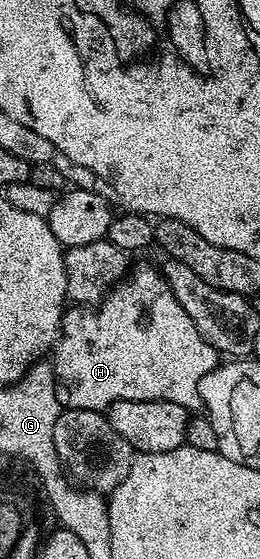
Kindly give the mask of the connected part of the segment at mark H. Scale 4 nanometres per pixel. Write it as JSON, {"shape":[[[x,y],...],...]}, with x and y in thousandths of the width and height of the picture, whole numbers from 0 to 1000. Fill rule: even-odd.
{"shape":[[[538,476],[519,483],[523,478],[431,513],[415,531],[354,558],[373,562],[323,569],[319,553],[258,556],[238,576],[242,601],[219,603],[192,633],[235,728],[400,737],[454,716],[562,716],[700,723],[738,737],[750,726],[773,725],[769,682],[777,673],[831,660],[838,628],[792,615],[762,587],[746,587],[746,572],[731,572],[731,565],[715,565],[715,551],[669,537],[654,508],[638,508],[627,488],[604,478],[596,483],[585,476]]]}

